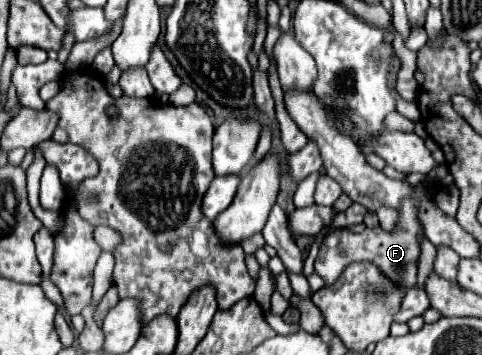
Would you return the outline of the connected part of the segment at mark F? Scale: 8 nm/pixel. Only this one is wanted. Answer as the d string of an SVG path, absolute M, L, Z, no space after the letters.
M406 198L402 202L402 210L398 214L400 220L394 232L386 232L382 228L366 228L362 234L354 234L348 230L330 234L320 246L314 270L326 280L326 284L332 284L350 262L370 260L398 286L402 288L414 286L416 284L416 262L420 256L420 236L424 236L418 216L416 216L416 204L418 204L416 198Z

